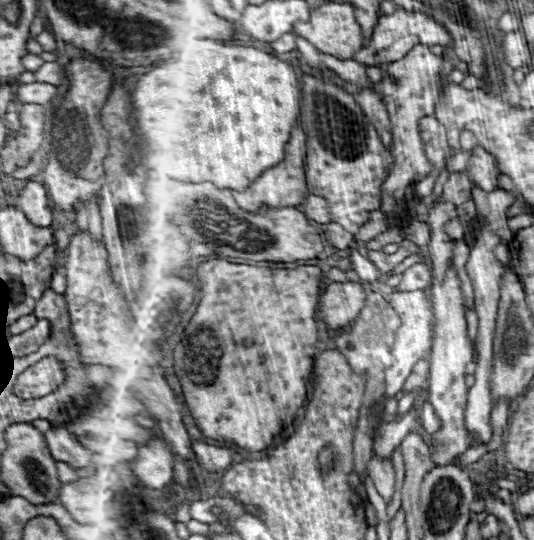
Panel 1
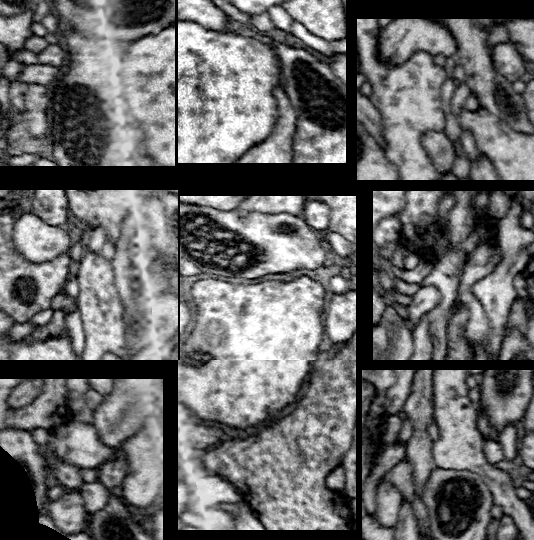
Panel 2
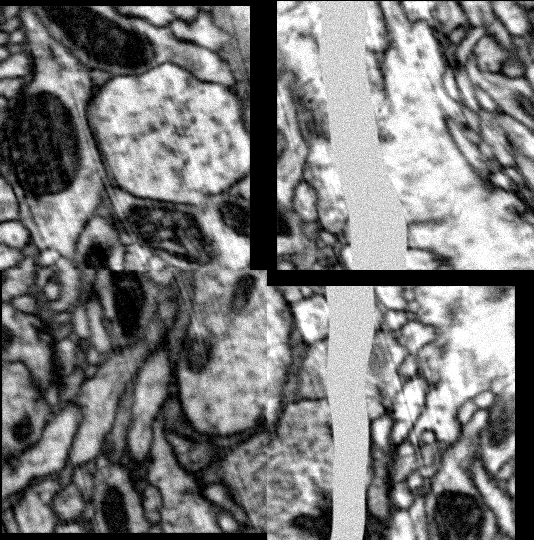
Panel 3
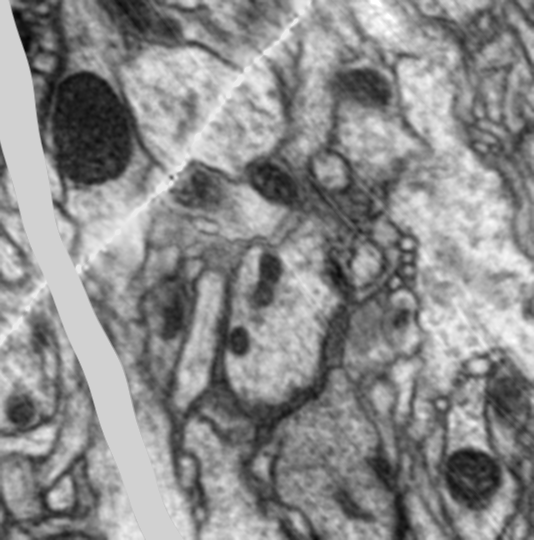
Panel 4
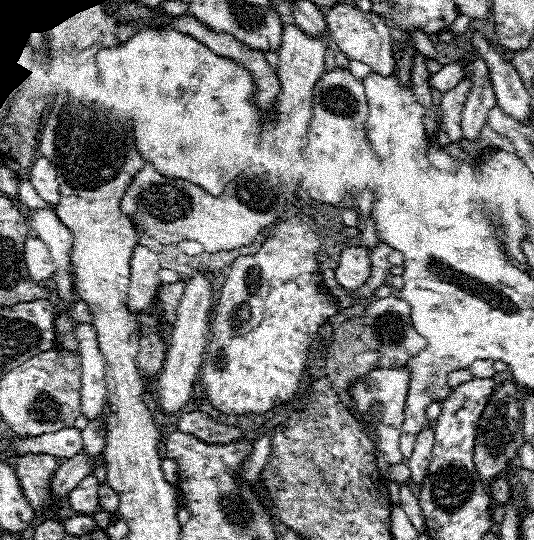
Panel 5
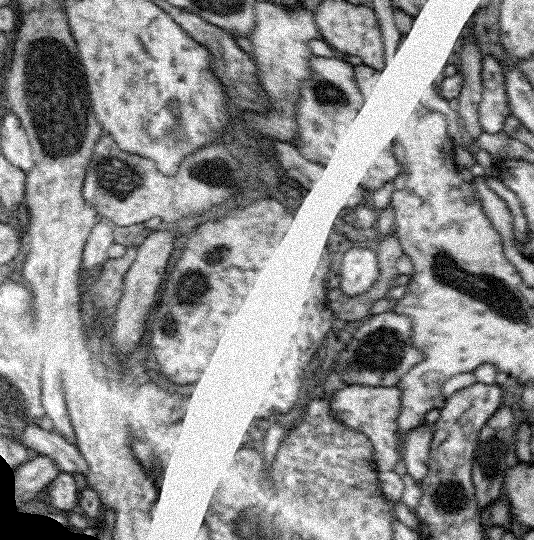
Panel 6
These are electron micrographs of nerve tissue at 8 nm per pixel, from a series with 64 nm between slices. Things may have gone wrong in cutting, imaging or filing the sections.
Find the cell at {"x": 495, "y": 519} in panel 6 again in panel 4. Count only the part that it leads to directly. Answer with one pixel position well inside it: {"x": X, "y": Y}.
{"x": 526, "y": 468}

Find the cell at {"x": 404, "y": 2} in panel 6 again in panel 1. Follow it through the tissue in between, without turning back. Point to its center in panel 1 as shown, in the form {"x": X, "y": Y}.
{"x": 396, "y": 35}

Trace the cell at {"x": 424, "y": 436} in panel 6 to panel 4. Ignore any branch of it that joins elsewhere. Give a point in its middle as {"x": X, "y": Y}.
{"x": 434, "y": 447}

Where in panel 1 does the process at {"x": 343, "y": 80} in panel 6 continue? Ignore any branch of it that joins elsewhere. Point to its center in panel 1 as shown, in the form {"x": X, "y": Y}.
{"x": 346, "y": 165}

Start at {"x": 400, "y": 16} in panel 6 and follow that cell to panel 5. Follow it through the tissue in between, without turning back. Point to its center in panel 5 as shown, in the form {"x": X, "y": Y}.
{"x": 423, "y": 43}

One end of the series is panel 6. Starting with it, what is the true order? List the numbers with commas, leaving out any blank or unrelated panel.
6, 5, 4, 3, 2, 1

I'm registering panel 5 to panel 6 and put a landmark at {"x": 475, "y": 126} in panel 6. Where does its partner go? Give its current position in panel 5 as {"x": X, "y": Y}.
{"x": 457, "y": 122}

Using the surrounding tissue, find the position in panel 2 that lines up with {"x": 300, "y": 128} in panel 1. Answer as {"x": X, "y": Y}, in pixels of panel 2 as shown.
{"x": 284, "y": 106}

